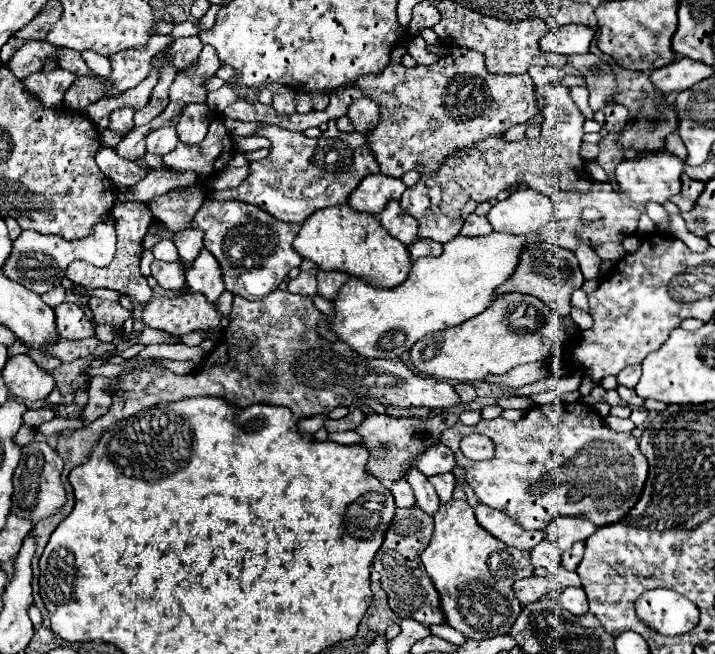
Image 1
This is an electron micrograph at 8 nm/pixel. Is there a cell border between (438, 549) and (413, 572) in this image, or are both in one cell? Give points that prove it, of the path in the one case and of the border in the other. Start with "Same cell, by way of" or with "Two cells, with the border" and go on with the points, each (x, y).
Two cells, with the border (433, 517), (434, 532), (429, 545), (421, 554), (421, 562), (427, 574), (431, 577), (435, 588), (439, 591), (446, 623)

